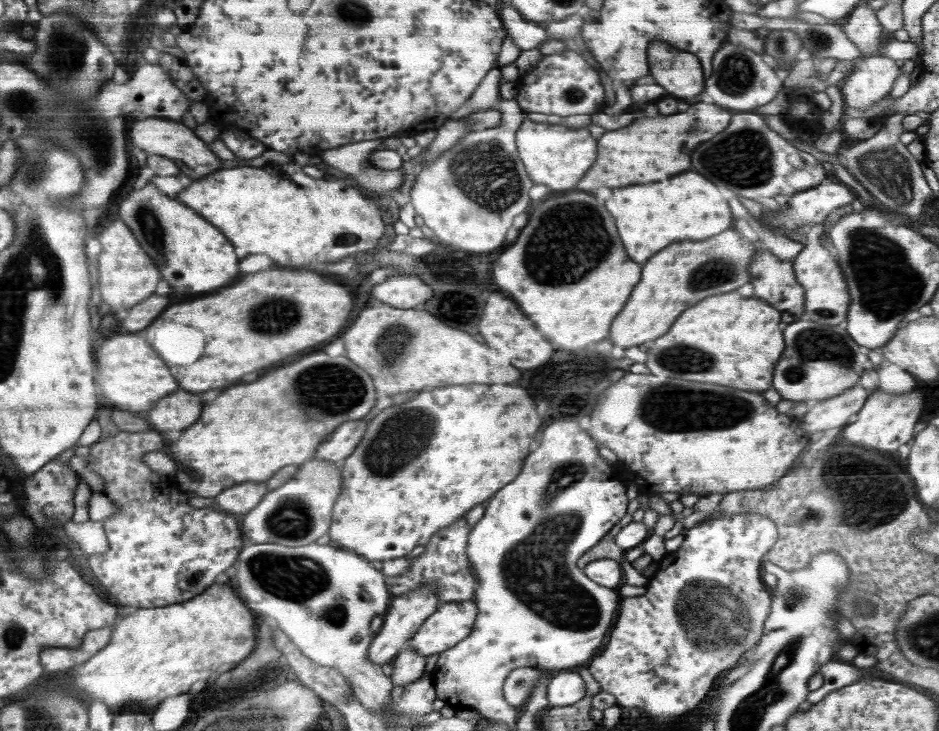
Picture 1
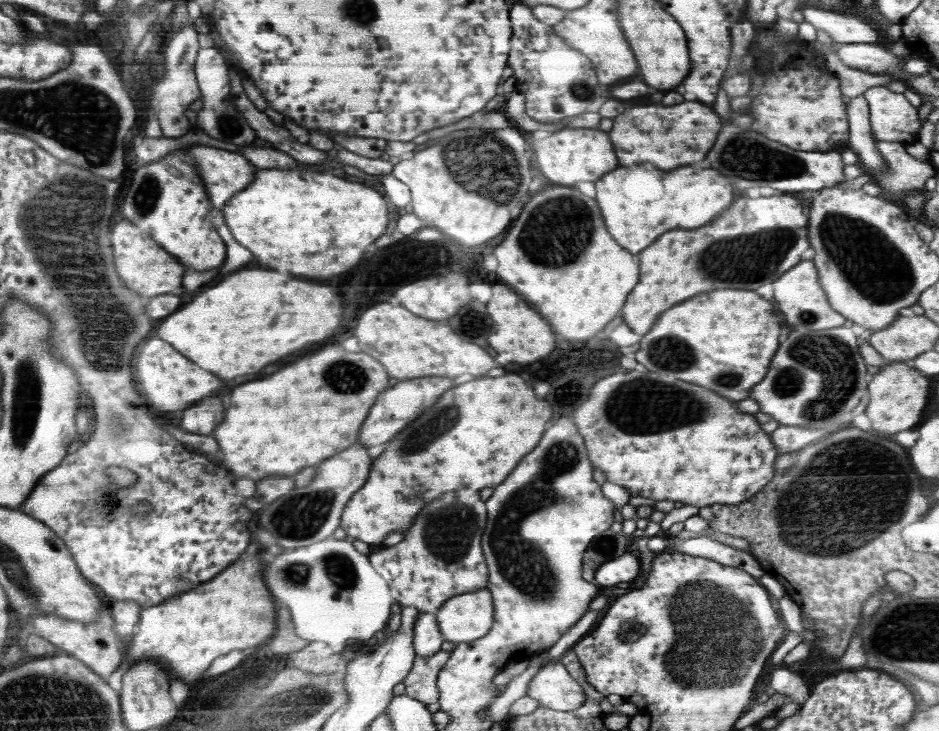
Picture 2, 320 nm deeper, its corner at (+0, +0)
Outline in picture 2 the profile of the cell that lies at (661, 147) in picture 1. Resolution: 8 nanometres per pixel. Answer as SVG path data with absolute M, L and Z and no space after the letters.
M684 102L676 106L636 106L614 118L614 128L608 132L620 166L636 162L652 162L660 170L672 170L690 162L700 162L712 148L722 128L720 116L700 102Z

